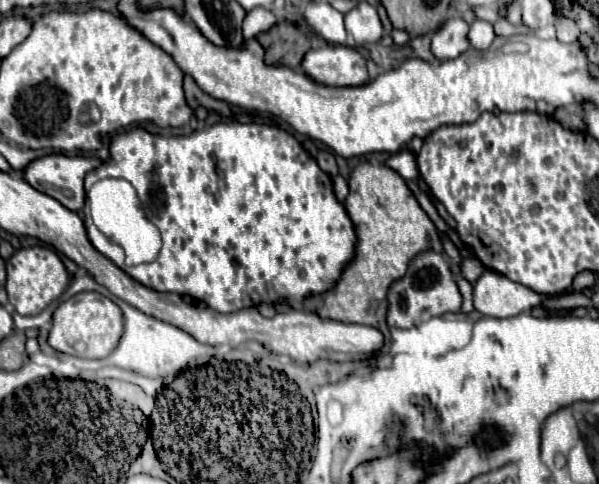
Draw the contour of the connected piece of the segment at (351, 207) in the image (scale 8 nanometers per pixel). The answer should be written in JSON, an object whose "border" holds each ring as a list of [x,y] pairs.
{"border":[[[361,163],[353,169],[351,177],[349,177],[349,195],[345,199],[345,211],[351,219],[355,235],[357,235],[357,243],[355,243],[355,257],[353,261],[349,261],[349,265],[343,269],[339,281],[333,285],[333,289],[321,293],[321,295],[313,295],[307,297],[303,301],[303,309],[305,311],[317,311],[317,315],[321,319],[333,319],[333,321],[341,321],[341,323],[361,323],[361,325],[371,325],[377,327],[385,337],[387,337],[387,323],[379,323],[377,315],[369,315],[369,303],[371,299],[377,299],[381,303],[381,317],[385,319],[385,293],[389,289],[389,285],[395,279],[401,279],[407,271],[407,263],[421,251],[431,249],[435,245],[437,253],[443,253],[441,249],[441,239],[439,239],[439,231],[433,225],[433,221],[427,217],[427,213],[421,209],[421,205],[417,203],[415,195],[409,191],[409,187],[405,185],[405,179],[395,173],[393,169],[385,167],[385,165],[371,165],[371,163]]]}

